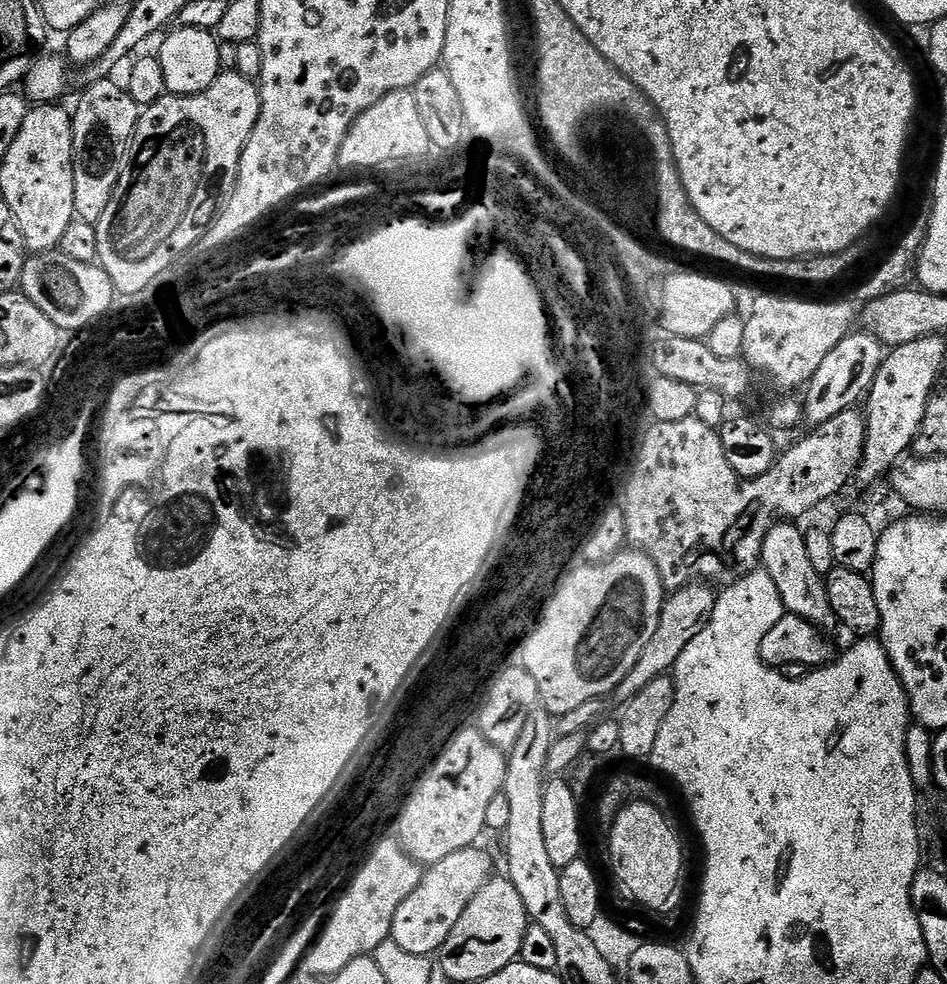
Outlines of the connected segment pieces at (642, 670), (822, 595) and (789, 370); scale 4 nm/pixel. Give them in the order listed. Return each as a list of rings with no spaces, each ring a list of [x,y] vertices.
[[[711,587],[677,588],[665,599],[658,618],[658,630],[654,630],[654,638],[650,638],[650,642],[646,642],[646,650],[642,650],[642,654],[638,658],[638,662],[634,662],[630,674],[626,674],[626,678],[616,688],[614,696],[615,699],[618,698],[617,701],[623,702],[634,698],[634,694],[638,694],[638,690],[642,690],[642,686],[646,686],[646,682],[654,682],[654,678],[671,673],[678,662],[678,654],[682,654],[682,650],[686,650],[686,646],[690,646],[694,634],[703,630],[708,616],[714,610],[717,593],[711,592],[708,588]]]
[[[779,520],[768,528],[763,540],[763,548],[760,551],[760,564],[762,570],[773,579],[787,613],[809,620],[817,628],[830,632],[830,629],[839,625],[839,620],[828,601],[825,579],[820,577],[810,562],[803,529],[796,526],[798,525],[791,521]]]
[[[760,296],[746,312],[742,359],[752,370],[761,368],[780,388],[803,389],[822,366],[822,358],[853,331],[848,304],[815,304],[812,300],[787,300]]]

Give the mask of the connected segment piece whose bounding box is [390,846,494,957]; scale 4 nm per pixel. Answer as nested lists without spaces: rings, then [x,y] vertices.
[[[480,846],[454,850],[454,854],[442,858],[442,862],[431,865],[421,875],[418,886],[414,886],[414,894],[410,894],[410,898],[406,898],[406,902],[402,902],[402,906],[394,910],[390,939],[398,942],[398,946],[402,946],[402,950],[407,950],[409,954],[435,957],[440,947],[446,942],[446,938],[450,938],[450,930],[454,930],[458,918],[462,918],[462,913],[474,898],[474,894],[482,888],[486,881],[491,880],[493,875],[492,856],[488,852],[483,852]]]

